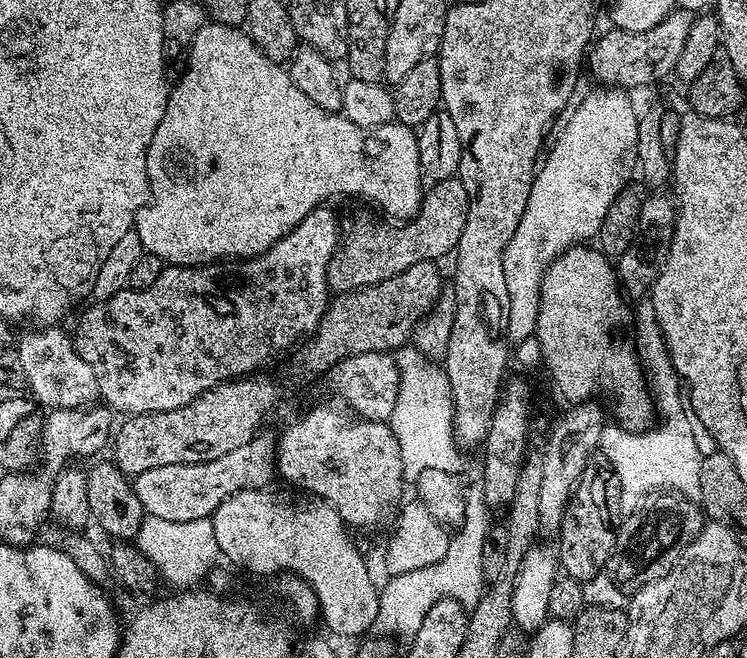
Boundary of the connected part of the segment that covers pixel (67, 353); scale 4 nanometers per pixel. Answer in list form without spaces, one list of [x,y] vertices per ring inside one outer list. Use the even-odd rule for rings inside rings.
[[[36,326],[16,344],[16,360],[24,371],[27,391],[37,405],[45,409],[83,408],[97,399],[94,370],[78,354],[71,335],[63,332],[60,326]]]

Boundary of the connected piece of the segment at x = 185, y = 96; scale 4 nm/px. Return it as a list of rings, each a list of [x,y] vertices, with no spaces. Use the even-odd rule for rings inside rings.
[[[209,22],[204,25],[202,30],[198,30],[198,34],[192,39],[188,52],[188,65],[184,68],[184,73],[180,76],[180,81],[175,81],[174,87],[168,93],[168,105],[166,106],[166,114],[162,114],[162,122],[158,122],[158,130],[154,130],[154,138],[148,147],[146,154],[146,170],[148,171],[148,203],[144,204],[138,210],[134,230],[138,234],[138,238],[142,242],[145,253],[149,256],[156,256],[159,260],[164,261],[168,266],[195,266],[197,264],[214,264],[223,262],[233,258],[247,258],[249,256],[257,256],[266,250],[270,250],[270,246],[274,246],[274,242],[281,240],[290,230],[294,230],[294,226],[298,226],[298,222],[302,222],[302,218],[306,218],[306,214],[310,214],[315,208],[327,205],[331,196],[361,196],[364,200],[373,200],[374,203],[380,204],[380,208],[388,216],[393,216],[393,221],[407,222],[413,220],[420,213],[420,202],[424,199],[426,191],[426,177],[420,166],[420,151],[418,150],[418,142],[416,141],[417,133],[413,129],[399,122],[391,124],[383,124],[377,128],[367,128],[366,126],[354,126],[354,122],[350,122],[340,112],[327,112],[322,110],[322,106],[314,106],[314,102],[310,102],[310,98],[306,98],[306,94],[302,94],[302,90],[298,90],[298,86],[290,78],[287,67],[284,64],[276,64],[266,54],[262,54],[262,50],[256,43],[249,38],[247,31],[241,30],[239,27],[230,24],[217,24]]]

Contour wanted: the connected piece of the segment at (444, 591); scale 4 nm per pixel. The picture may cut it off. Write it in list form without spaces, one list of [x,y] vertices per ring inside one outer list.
[[[476,466],[470,478],[462,486],[465,512],[458,531],[449,542],[449,548],[442,559],[430,566],[410,572],[391,575],[379,591],[378,614],[372,623],[375,635],[390,638],[396,634],[411,637],[416,634],[431,606],[450,599],[457,600],[465,609],[472,609],[481,600],[486,590],[486,577],[482,570],[483,543],[492,525],[492,510],[486,502],[486,478],[483,467]]]

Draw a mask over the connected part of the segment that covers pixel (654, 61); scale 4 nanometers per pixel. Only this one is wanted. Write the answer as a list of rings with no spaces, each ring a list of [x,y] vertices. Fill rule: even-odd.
[[[675,8],[650,30],[628,32],[617,28],[610,29],[610,32],[595,41],[592,50],[598,56],[600,64],[600,76],[597,81],[609,87],[633,90],[632,88],[646,86],[667,75],[670,76],[676,69],[693,19],[693,13]]]

